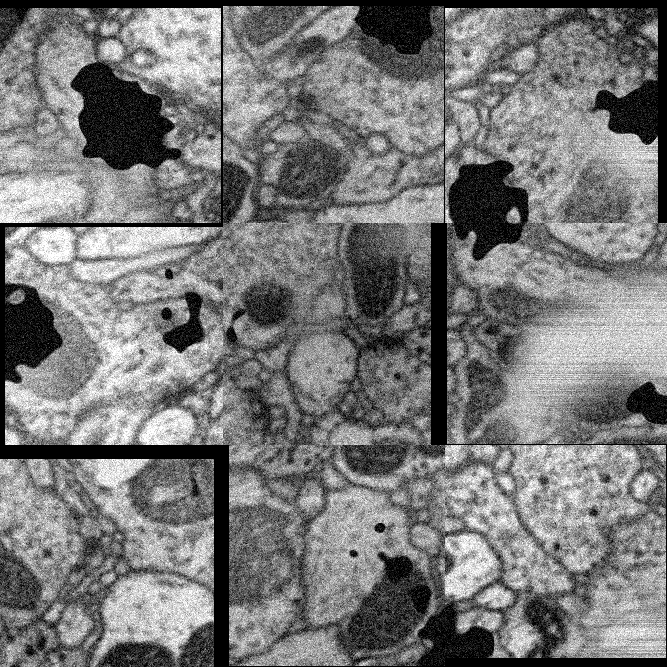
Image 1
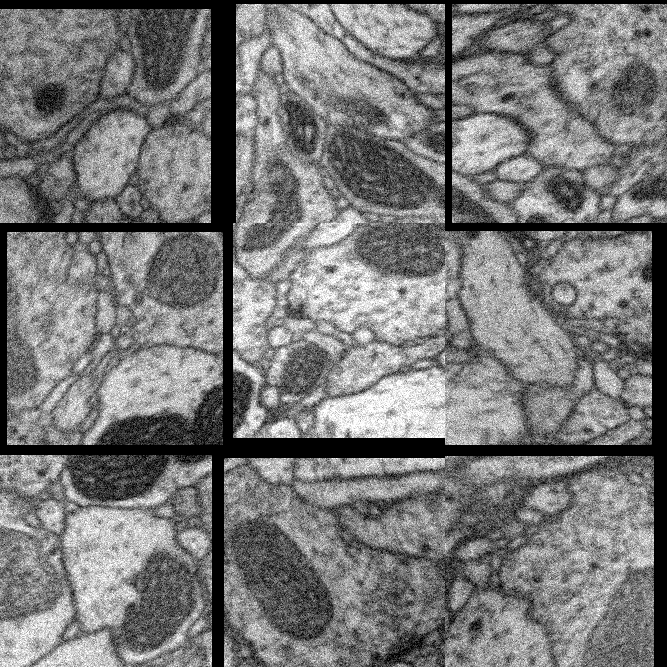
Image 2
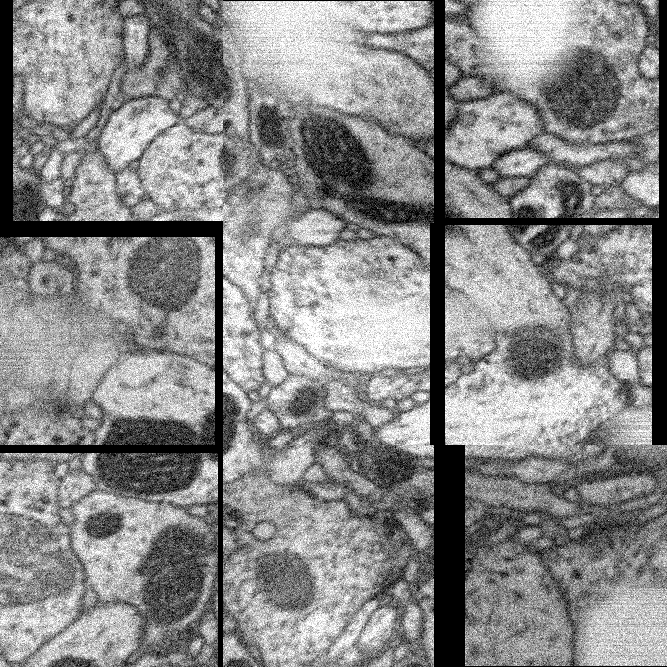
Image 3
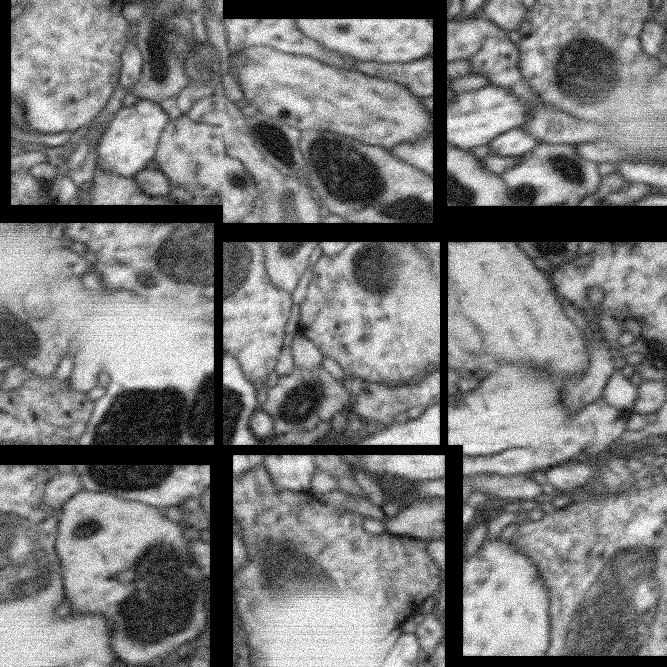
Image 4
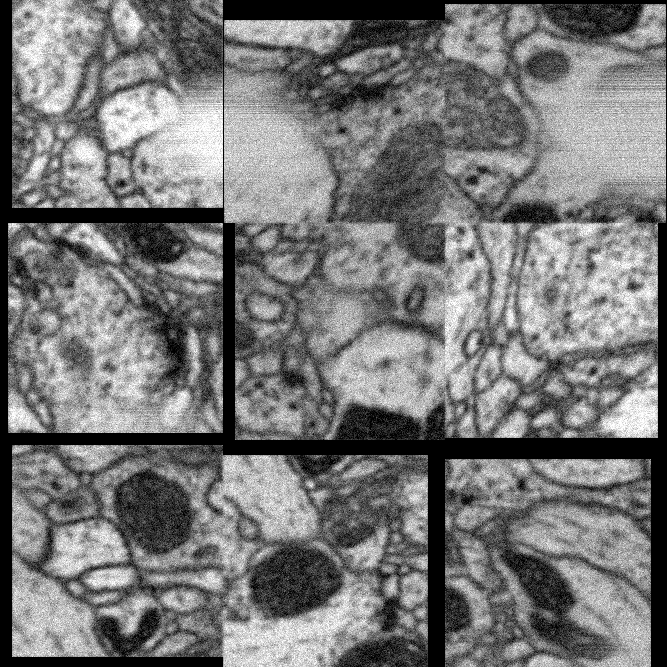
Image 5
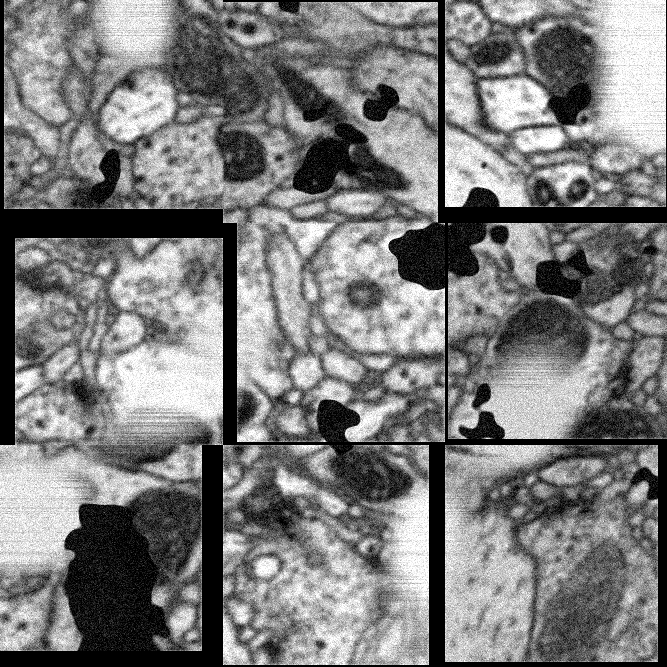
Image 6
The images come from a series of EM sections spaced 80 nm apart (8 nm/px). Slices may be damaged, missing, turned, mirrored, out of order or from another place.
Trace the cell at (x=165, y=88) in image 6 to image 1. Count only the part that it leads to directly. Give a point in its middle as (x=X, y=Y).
(x=321, y=372)

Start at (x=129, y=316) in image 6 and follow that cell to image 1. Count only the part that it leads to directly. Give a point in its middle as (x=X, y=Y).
(x=77, y=624)

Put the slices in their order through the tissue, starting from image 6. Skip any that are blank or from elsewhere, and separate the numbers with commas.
6, 5, 3, 4, 2, 1

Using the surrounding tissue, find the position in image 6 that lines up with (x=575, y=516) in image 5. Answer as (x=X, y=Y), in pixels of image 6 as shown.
(x=377, y=52)

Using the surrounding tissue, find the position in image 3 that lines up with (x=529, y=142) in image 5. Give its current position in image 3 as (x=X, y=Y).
(x=76, y=594)

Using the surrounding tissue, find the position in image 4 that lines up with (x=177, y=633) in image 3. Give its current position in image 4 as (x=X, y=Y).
(x=165, y=647)

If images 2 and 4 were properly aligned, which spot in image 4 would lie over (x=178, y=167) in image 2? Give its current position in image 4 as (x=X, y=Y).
(x=203, y=150)

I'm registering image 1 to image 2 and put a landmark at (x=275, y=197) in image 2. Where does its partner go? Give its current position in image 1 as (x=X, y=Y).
(x=490, y=409)

